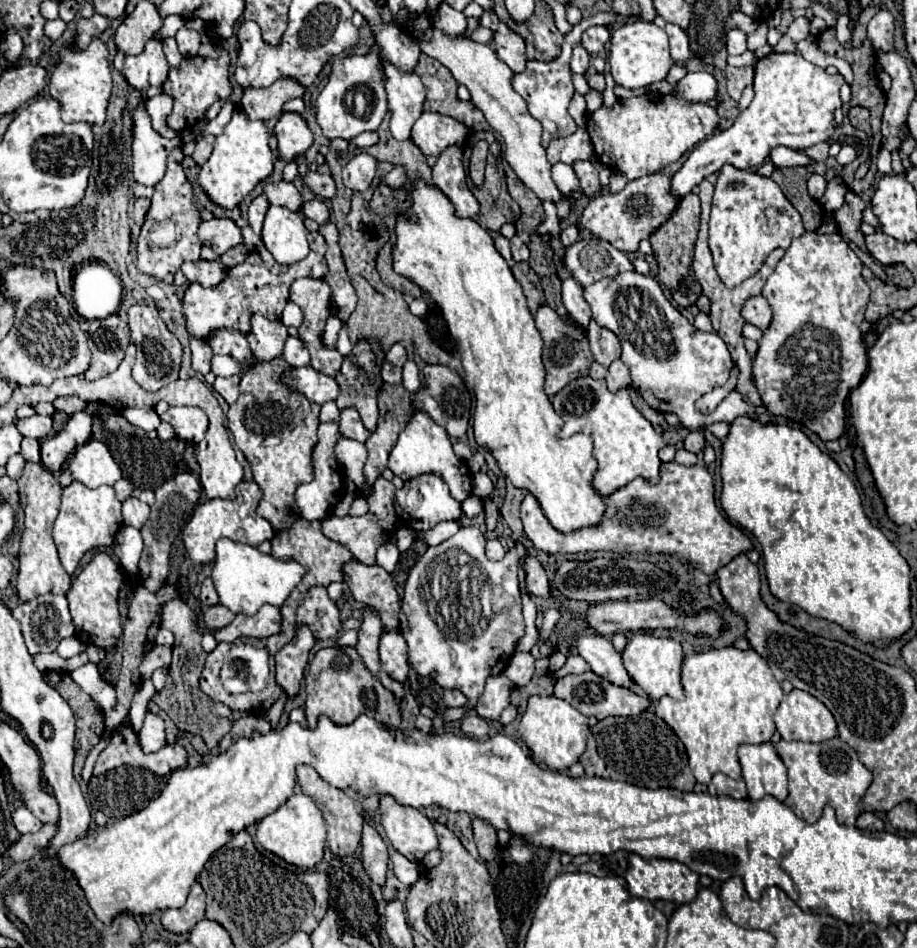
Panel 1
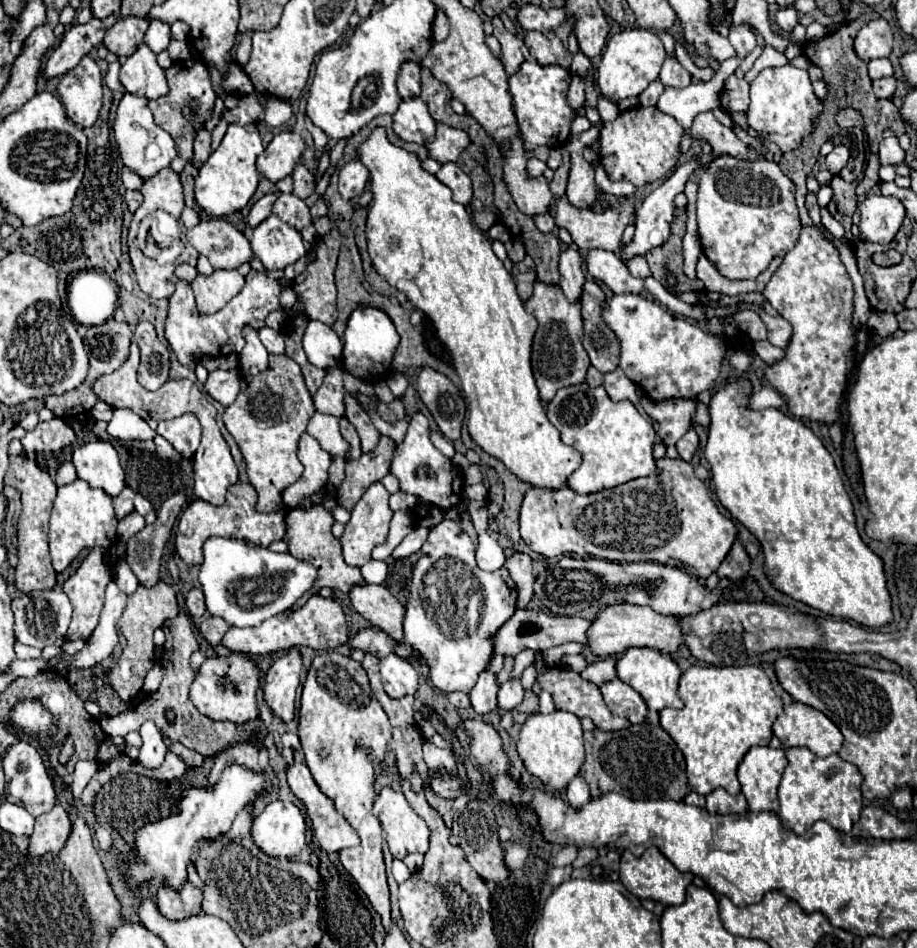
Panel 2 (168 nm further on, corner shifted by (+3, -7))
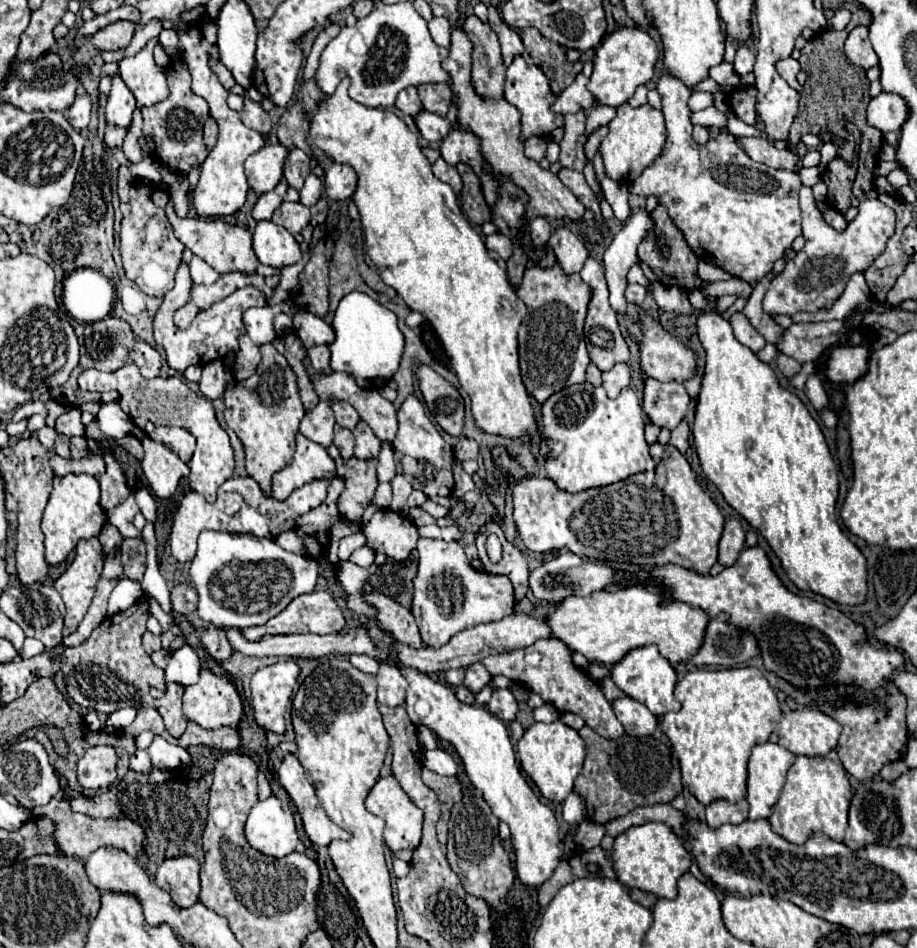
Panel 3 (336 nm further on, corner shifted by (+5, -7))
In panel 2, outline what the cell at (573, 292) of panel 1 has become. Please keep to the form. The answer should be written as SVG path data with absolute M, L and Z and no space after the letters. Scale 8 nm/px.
M573 249L563 251L561 259L559 259L559 271L561 271L561 283L559 285L561 285L567 301L571 301L571 303L579 301L581 293L583 293L583 283L585 283L579 253Z

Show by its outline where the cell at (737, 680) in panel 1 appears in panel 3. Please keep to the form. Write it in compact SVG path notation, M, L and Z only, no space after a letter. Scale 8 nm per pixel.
M757 667L743 669L719 669L705 671L697 669L687 673L675 685L675 699L681 701L681 711L667 713L661 719L661 729L671 741L673 753L679 757L681 775L687 783L689 791L697 797L699 803L709 805L717 799L727 799L729 803L737 803L747 795L747 761L751 747L757 743L765 743L773 733L775 725L781 719L781 709L775 691L763 677Z

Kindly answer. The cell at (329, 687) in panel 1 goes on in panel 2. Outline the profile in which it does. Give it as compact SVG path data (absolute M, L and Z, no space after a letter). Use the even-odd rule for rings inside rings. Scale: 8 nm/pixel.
M335 651L321 653L313 659L307 679L303 683L297 735L301 739L305 763L315 783L327 797L331 797L335 809L353 825L353 829L361 837L361 845L343 849L339 853L339 861L369 897L371 905L381 915L383 927L387 929L387 925L391 925L391 909L381 851L383 835L381 821L373 815L371 807L377 797L373 791L375 769L379 767L379 761L385 759L385 751L391 741L391 723L383 707L379 705L375 693L371 691L367 673L363 671L361 663ZM357 743L361 743L363 747L371 747L377 761L371 763L367 761L367 755L357 755ZM319 751L327 755L317 755Z

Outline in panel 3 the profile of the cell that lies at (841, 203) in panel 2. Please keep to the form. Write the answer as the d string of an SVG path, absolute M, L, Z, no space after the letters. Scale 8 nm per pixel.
M841 157L829 161L823 173L823 181L829 187L829 195L835 199L835 209L839 209L841 213L845 213L851 207L851 185L855 173L857 173L857 165L847 163Z

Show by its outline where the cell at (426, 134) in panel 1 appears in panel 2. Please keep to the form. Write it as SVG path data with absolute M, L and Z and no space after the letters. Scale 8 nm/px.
M437 123L435 137L425 143L425 149L431 159L439 163L449 163L449 161L457 161L457 157L465 151L467 145L469 145L469 137L463 129Z

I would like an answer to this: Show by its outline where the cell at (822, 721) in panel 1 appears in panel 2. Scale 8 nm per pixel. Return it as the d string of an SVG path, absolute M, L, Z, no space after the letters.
M793 701L773 723L775 737L783 747L807 747L819 757L839 753L843 735L821 711Z

